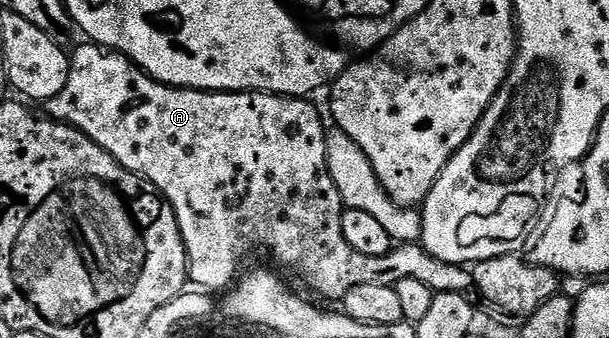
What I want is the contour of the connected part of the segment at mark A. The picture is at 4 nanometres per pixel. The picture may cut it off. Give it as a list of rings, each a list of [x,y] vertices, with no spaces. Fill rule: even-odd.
[[[92,42],[84,43],[79,45],[77,49],[72,49],[69,61],[69,77],[63,86],[63,90],[59,90],[59,94],[55,94],[55,98],[48,101],[48,119],[58,120],[60,124],[69,124],[73,128],[79,129],[84,136],[96,142],[104,152],[115,157],[128,172],[134,172],[137,176],[141,176],[147,182],[156,186],[158,192],[165,197],[165,201],[175,210],[175,218],[179,222],[183,246],[189,259],[189,280],[192,283],[197,283],[198,285],[194,285],[198,289],[208,290],[210,293],[217,292],[220,288],[222,290],[228,289],[238,279],[239,271],[237,272],[237,267],[252,252],[261,252],[266,248],[269,251],[270,258],[275,263],[290,268],[311,291],[318,292],[319,295],[326,296],[329,300],[337,300],[337,302],[344,301],[348,292],[355,290],[355,286],[393,286],[403,278],[415,278],[418,282],[423,282],[423,286],[427,286],[434,294],[438,292],[465,294],[470,291],[468,288],[473,284],[474,290],[491,307],[498,308],[503,315],[510,316],[511,319],[517,320],[516,322],[524,322],[531,318],[531,314],[535,314],[535,310],[539,306],[543,306],[543,302],[547,302],[551,297],[558,295],[558,273],[551,271],[549,268],[537,268],[534,264],[530,264],[528,259],[517,254],[500,256],[494,260],[481,260],[478,264],[469,267],[464,264],[443,262],[430,254],[426,248],[421,247],[420,243],[402,244],[394,247],[393,251],[378,256],[359,254],[355,250],[351,250],[351,246],[347,246],[347,238],[343,238],[341,195],[329,173],[327,142],[325,141],[327,124],[321,121],[320,110],[315,105],[308,104],[310,102],[308,99],[275,96],[267,92],[207,92],[196,88],[170,88],[167,84],[160,84],[149,73],[141,71],[129,57],[121,55],[120,52],[115,52],[111,48],[102,48],[101,45]]]

